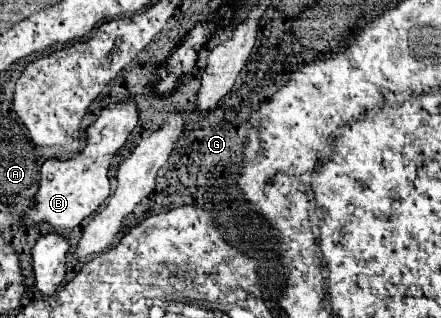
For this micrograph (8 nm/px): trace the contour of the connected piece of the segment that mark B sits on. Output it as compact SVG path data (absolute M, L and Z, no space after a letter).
M131 100L105 106L99 118L87 130L83 152L79 152L71 160L47 160L49 176L43 176L43 168L41 168L37 204L25 214L23 218L25 224L33 226L37 222L47 222L55 230L73 230L87 216L91 216L109 196L107 170L109 170L111 158L123 148L129 134L137 126L137 120L139 120L137 106Z

